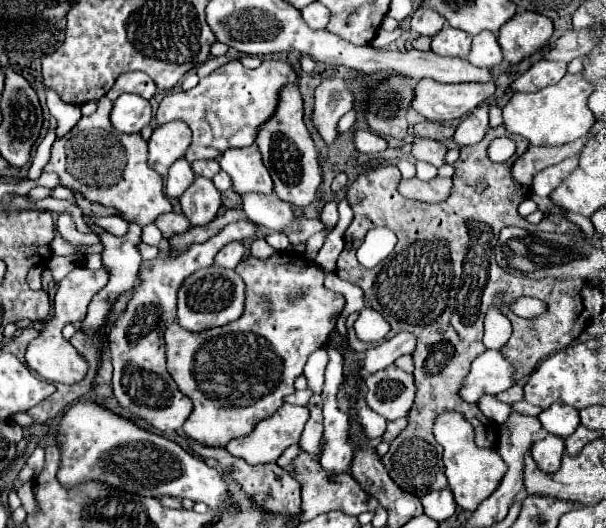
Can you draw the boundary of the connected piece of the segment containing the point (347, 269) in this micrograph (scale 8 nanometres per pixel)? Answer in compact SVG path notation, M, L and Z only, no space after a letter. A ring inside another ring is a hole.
M497 126L497 128L489 128L485 138L473 146L461 148L461 156L459 160L453 164L455 174L453 174L453 192L449 196L449 200L443 200L441 204L425 204L417 200L405 198L399 194L397 184L399 184L399 168L395 164L379 164L375 168L367 168L363 170L357 180L349 186L347 190L347 200L355 212L355 218L351 222L351 226L345 232L345 248L337 260L337 276L343 280L349 280L351 284L359 286L365 292L365 298L371 302L373 310L381 310L381 314L385 316L385 320L389 322L391 329L386 338L390 338L401 332L413 332L417 336L417 348L413 352L413 362L415 362L415 386L417 386L417 396L415 396L415 404L409 412L409 424L407 428L391 442L391 448L385 456L381 456L381 462L385 464L389 476L393 478L393 482L399 484L399 488L403 488L405 492L423 498L425 494L433 492L433 490L443 490L447 488L447 478L445 478L445 467L442 462L443 448L435 442L433 438L433 424L437 420L437 416L445 414L445 412L461 412L465 414L465 418L473 424L475 428L475 444L479 448L495 448L497 446L497 434L499 434L499 424L493 424L489 418L483 416L483 412L477 408L477 404L467 404L457 396L457 390L463 382L463 378L469 372L471 362L485 352L483 346L483 320L487 310L493 306L495 302L495 294L503 294L503 298L507 296L533 296L533 298L543 298L547 304L547 312L537 316L537 318L517 318L508 306L505 305L506 316L512 324L512 334L509 342L503 348L503 356L513 364L515 370L515 380L525 378L527 374L531 374L535 370L535 366L549 354L563 350L567 346L571 346L571 342L583 332L583 328L589 322L589 314L585 314L585 306L583 306L583 298L581 298L581 290L583 290L583 282L581 280L567 280L567 282L557 282L557 280L529 280L529 278L515 278L509 276L507 272L503 272L497 262L495 262L495 254L493 254L493 246L497 242L497 234L501 228L505 226L519 226L531 232L543 230L543 232L573 232L577 230L575 224L571 224L565 216L561 216L559 222L553 222L553 218L543 218L541 224L529 224L525 218L519 216L517 206L529 198L529 188L523 184L517 184L517 180L513 180L511 176L511 166L513 160L509 160L507 164L493 164L487 158L487 146L493 138L497 136L507 136L509 132L505 130L505 126ZM477 178L485 178L487 182L487 190L483 194L475 192L475 182ZM371 226L389 226L395 230L397 234L397 246L395 250L383 260L383 264L377 264L375 268L365 268L357 262L357 248L361 246L361 238L365 236L365 232Z

